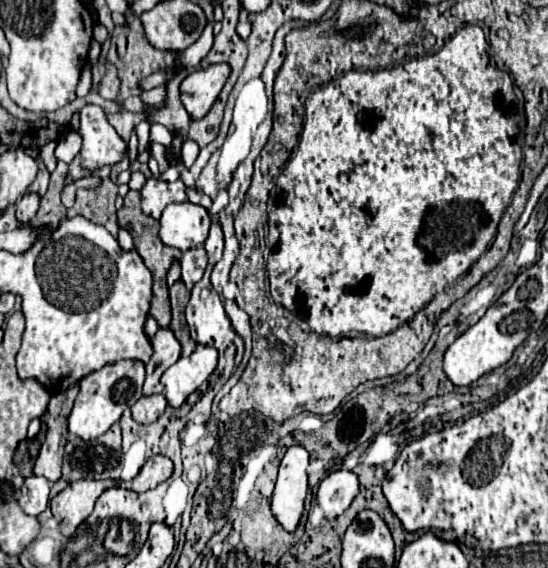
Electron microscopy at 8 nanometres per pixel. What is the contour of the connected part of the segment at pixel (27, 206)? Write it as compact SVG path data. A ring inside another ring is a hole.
M28 193L28 195L24 195L24 197L18 201L18 207L16 207L18 227L30 227L32 219L36 217L38 203L40 203L40 197L34 195L34 193Z

